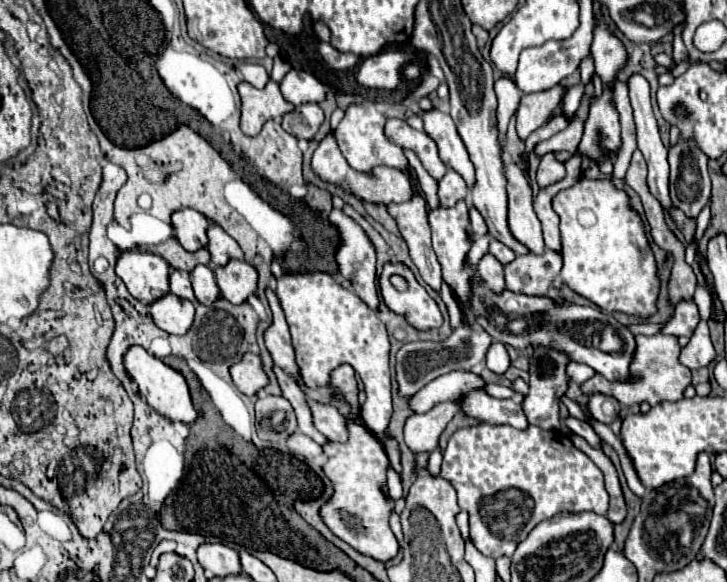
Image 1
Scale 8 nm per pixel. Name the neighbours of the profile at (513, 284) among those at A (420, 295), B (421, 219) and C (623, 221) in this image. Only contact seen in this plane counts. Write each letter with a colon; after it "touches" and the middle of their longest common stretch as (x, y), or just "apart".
A: apart
B: apart
C: touches (562, 265)

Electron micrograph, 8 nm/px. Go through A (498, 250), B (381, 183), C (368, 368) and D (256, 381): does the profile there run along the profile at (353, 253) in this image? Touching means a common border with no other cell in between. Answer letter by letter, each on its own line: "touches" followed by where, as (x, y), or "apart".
A: apart
B: apart
C: touches (355, 292)
D: apart

